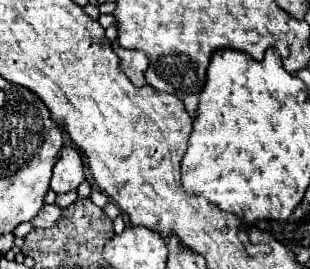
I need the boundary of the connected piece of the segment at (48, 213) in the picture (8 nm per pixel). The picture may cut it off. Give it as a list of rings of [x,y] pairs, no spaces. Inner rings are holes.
[[[43,205],[41,211],[37,213],[37,217],[31,219],[33,227],[51,227],[53,223],[57,223],[57,219],[61,217],[61,207],[59,205]]]

